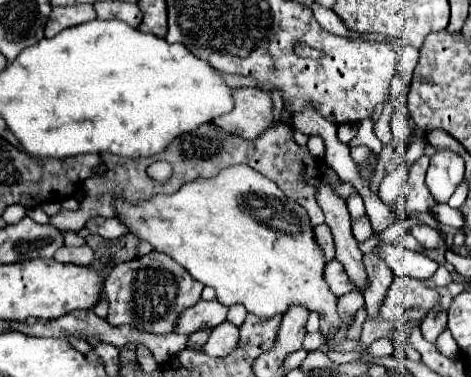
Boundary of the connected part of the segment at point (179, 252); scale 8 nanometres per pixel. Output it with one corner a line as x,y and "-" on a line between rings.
247,164
225,168
211,180
195,180
171,196
155,196
155,200
141,202
139,206
131,206
123,198
117,198
115,208
119,220
131,234
137,234
139,240
153,244
155,250
177,260
195,280
215,288
217,300
227,308
243,304
247,312
267,320
285,314
291,306
301,306
319,314
329,328
349,328
353,324
353,316
341,318
337,312
339,296
335,296
325,282
323,272
327,260
323,248
315,240
307,210
289,196
283,196
279,186
253,168
247,168

